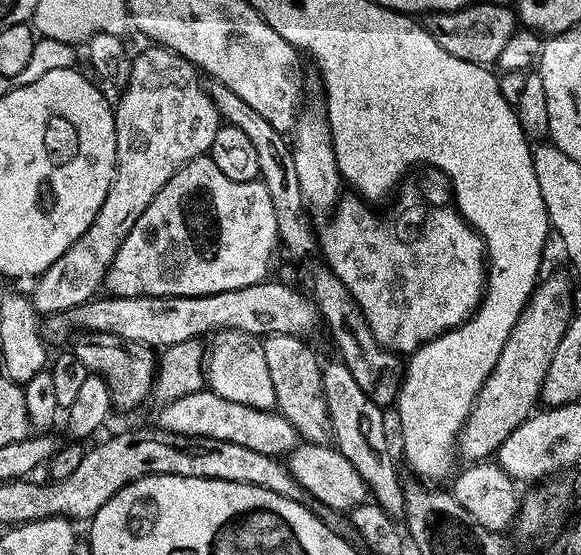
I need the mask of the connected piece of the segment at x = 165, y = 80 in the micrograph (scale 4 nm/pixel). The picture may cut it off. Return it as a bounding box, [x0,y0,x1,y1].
[29,47,221,315]

